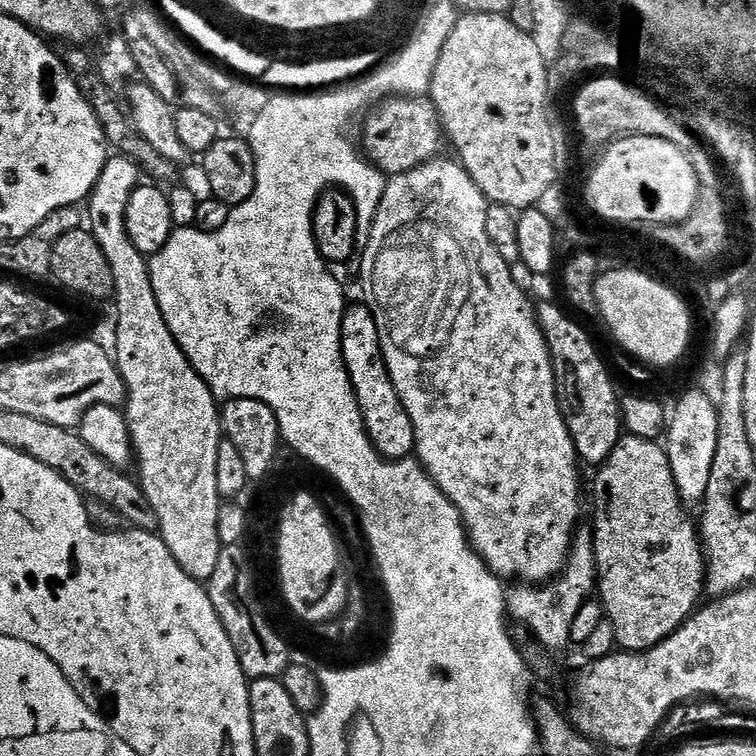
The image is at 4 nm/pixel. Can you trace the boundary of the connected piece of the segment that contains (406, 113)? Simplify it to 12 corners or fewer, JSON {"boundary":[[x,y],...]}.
{"boundary":[[388,98],[363,151],[389,177],[441,155],[431,99]]}

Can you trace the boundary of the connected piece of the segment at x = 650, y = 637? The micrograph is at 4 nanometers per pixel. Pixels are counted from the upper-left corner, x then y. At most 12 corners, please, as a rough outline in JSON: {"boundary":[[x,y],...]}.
{"boundary":[[665,449],[597,472],[598,596],[625,653],[679,630],[705,547]]}

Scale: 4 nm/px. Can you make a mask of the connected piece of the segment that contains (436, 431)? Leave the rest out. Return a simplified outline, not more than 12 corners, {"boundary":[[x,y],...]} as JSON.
{"boundary":[[486,228],[441,352],[380,337],[424,471],[497,577],[551,582],[580,472]]}

